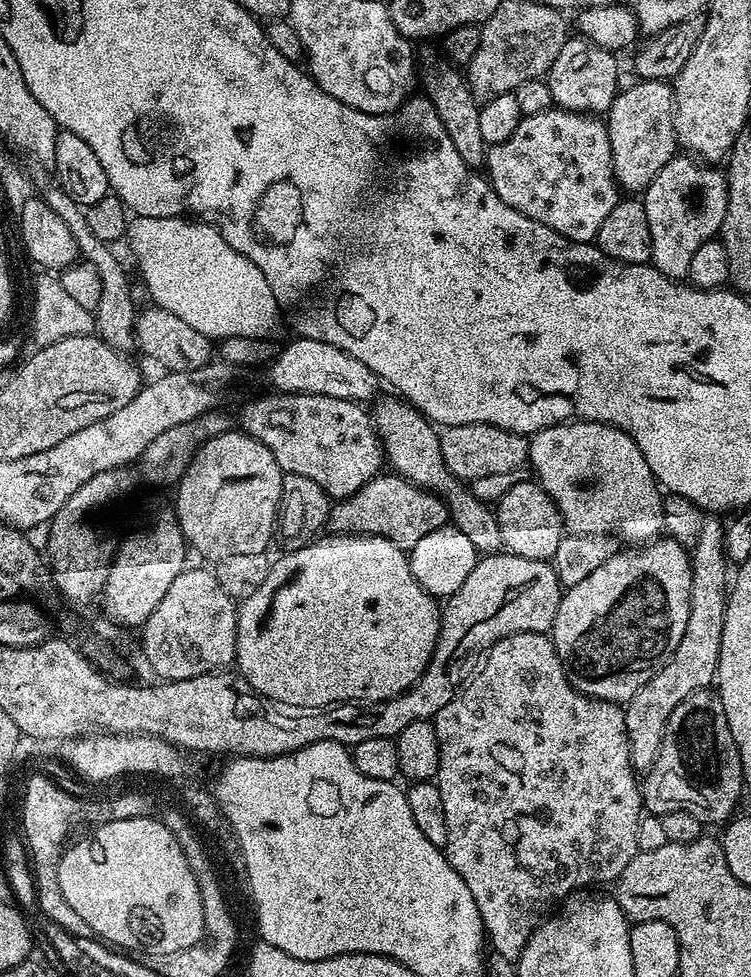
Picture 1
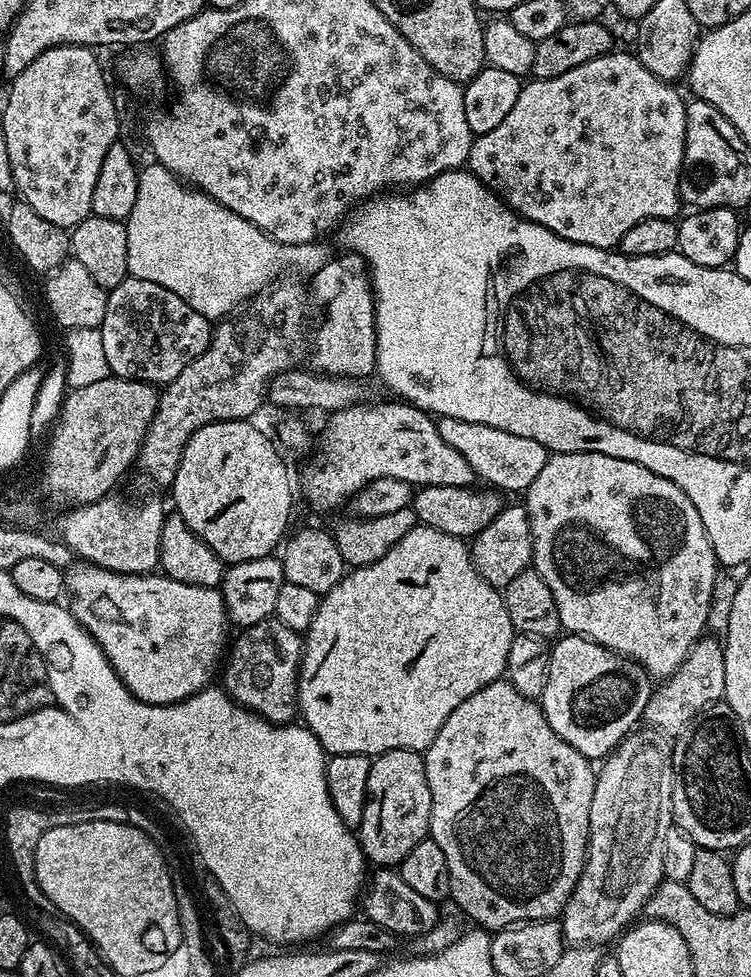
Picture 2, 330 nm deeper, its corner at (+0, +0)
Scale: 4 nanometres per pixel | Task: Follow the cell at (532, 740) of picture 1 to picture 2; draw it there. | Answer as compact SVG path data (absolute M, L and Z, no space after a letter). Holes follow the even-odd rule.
M501 678L495 680L493 684L487 684L482 690L478 690L478 694L470 694L470 698L466 698L466 702L462 702L450 714L450 718L446 718L446 722L442 722L442 730L438 730L438 734L434 738L434 742L430 742L430 746L425 748L423 753L424 769L426 770L426 782L430 786L430 822L428 830L430 839L438 842L442 854L446 854L446 867L450 870L450 890L452 891L451 903L456 903L466 915L472 919L473 925L479 926L485 930L499 930L501 928L510 928L517 924L527 924L530 920L550 920L559 917L563 913L566 902L570 898L570 894L574 890L574 886L578 882L578 878L584 869L584 860L588 857L588 827L590 826L590 802L594 798L594 786L596 785L597 769L594 767L593 761L588 757L578 754L578 750L574 750L574 746L570 746L558 734L554 734L554 730L550 726L550 722L546 722L544 717L544 709L540 707L535 699L524 697L515 689L513 684L507 679Z

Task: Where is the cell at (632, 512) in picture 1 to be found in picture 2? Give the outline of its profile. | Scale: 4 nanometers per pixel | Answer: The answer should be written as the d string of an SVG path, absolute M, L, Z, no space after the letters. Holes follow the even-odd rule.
M558 452L549 455L546 466L534 482L530 482L528 491L523 493L522 506L532 521L532 563L531 567L550 586L554 594L554 602L558 606L558 618L561 629L574 636L584 636L593 640L603 648L609 648L620 656L635 660L642 664L648 675L653 678L673 676L688 657L688 651L696 645L696 641L705 635L708 618L713 615L710 608L711 592L718 579L718 561L712 543L708 540L706 530L702 526L702 518L698 518L698 510L694 510L694 502L674 482L646 470L638 462L630 462L622 458L614 458L610 454L597 452Z

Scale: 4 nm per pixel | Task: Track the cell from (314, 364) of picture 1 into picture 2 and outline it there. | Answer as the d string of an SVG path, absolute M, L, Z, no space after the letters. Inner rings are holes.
M441 416L438 427L442 442L458 450L458 454L462 454L466 462L470 462L477 477L485 485L504 494L527 492L530 482L538 478L550 455L548 448L542 446L542 442L534 442L534 438L522 438L522 434L506 434L506 430L494 430L494 426L482 426L478 422L462 422L462 418Z

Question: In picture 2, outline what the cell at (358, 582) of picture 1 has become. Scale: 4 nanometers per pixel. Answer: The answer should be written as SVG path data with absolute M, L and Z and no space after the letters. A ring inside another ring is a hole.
M413 526L404 538L398 541L378 562L370 566L362 566L345 571L344 577L331 590L323 593L320 605L314 618L303 633L302 643L304 653L300 656L300 677L296 679L296 703L298 716L303 727L320 739L320 745L325 753L337 756L338 754L362 754L369 758L381 756L395 748L408 748L412 752L423 753L425 748L434 742L438 730L442 730L442 722L450 718L450 714L459 704L466 702L470 694L478 694L487 684L505 675L507 655L510 654L514 629L510 622L510 614L504 605L501 589L490 586L472 561L469 545L459 536L451 536L442 530L434 530L427 526Z

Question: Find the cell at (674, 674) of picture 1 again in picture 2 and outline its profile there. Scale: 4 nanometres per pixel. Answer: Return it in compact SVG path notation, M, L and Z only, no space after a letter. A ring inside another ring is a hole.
M647 726L637 727L620 741L617 748L608 753L599 765L594 786L594 798L590 802L590 826L588 827L588 857L584 860L584 869L566 902L562 913L564 939L572 946L604 946L607 940L615 941L643 913L644 904L654 894L657 886L666 878L662 870L662 842L672 827L672 799L674 798L674 770L672 769L673 741L665 733Z

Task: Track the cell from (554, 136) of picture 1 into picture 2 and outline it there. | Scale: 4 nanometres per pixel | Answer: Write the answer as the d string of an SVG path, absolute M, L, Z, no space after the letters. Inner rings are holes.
M619 50L608 52L590 62L582 62L582 66L574 66L574 70L558 74L558 78L529 79L521 87L518 102L514 102L514 107L510 109L510 114L506 114L505 120L494 126L494 130L473 139L466 165L467 171L476 175L491 192L496 193L513 212L524 219L546 226L546 230L575 244L615 249L622 242L626 230L630 230L630 226L638 226L638 222L646 222L646 218L670 220L681 215L680 173L684 170L686 146L686 100L672 88L675 87L669 81L659 80L654 74L650 74L650 70L646 70L646 66L642 66L642 62L631 51Z

